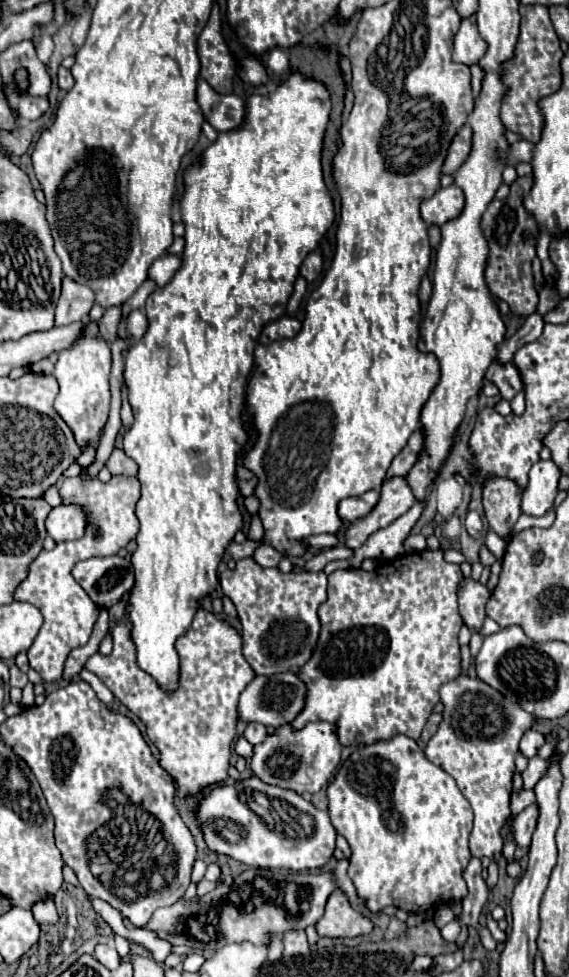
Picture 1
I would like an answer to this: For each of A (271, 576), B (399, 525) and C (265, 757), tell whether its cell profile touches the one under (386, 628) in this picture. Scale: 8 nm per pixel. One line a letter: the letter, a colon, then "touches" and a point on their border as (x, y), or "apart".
A: touches (320, 624)
B: touches (344, 568)
C: touches (321, 721)

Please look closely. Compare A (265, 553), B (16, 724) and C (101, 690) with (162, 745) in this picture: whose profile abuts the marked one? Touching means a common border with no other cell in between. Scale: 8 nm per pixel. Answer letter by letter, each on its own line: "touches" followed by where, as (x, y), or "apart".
A: apart
B: touches (167, 773)
C: touches (100, 681)

